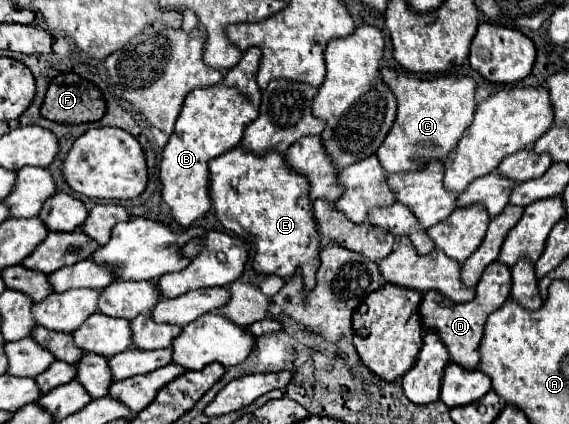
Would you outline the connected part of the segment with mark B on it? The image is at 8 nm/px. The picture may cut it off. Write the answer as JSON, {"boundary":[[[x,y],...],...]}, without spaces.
{"boundary":[[[249,47],[235,69],[231,69],[215,87],[201,87],[187,95],[181,115],[175,123],[175,131],[163,149],[161,159],[161,185],[163,201],[171,207],[171,215],[185,229],[195,219],[207,213],[211,207],[209,197],[209,169],[207,163],[213,157],[239,145],[245,127],[259,115],[261,89],[257,85],[257,71],[261,61],[261,49]]]}

